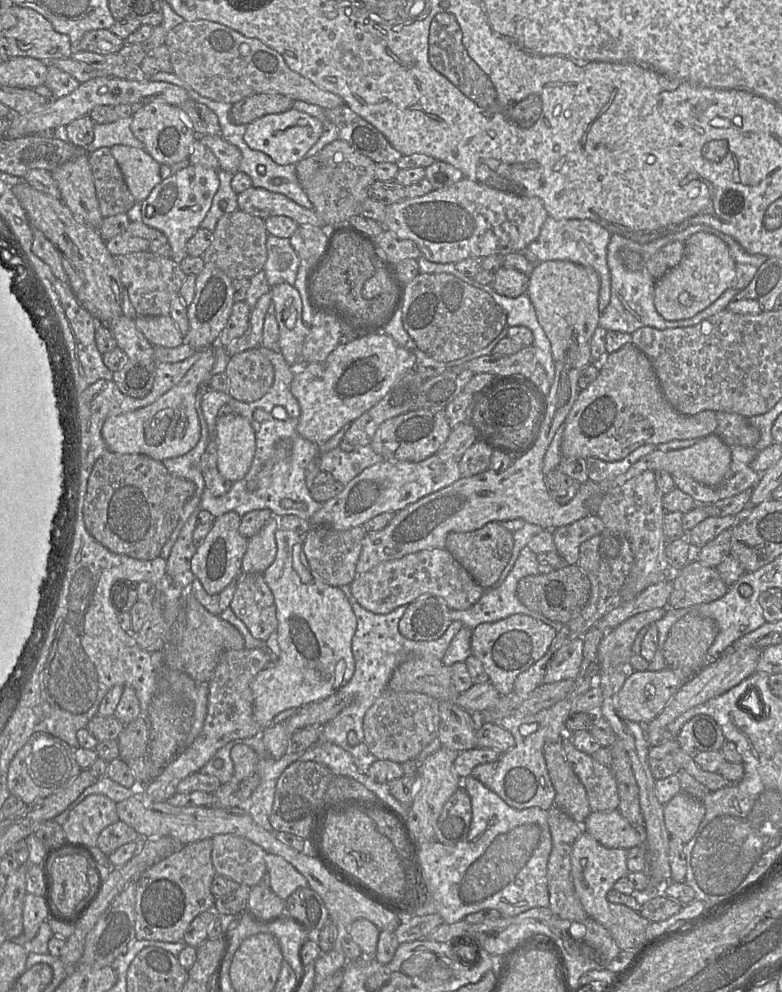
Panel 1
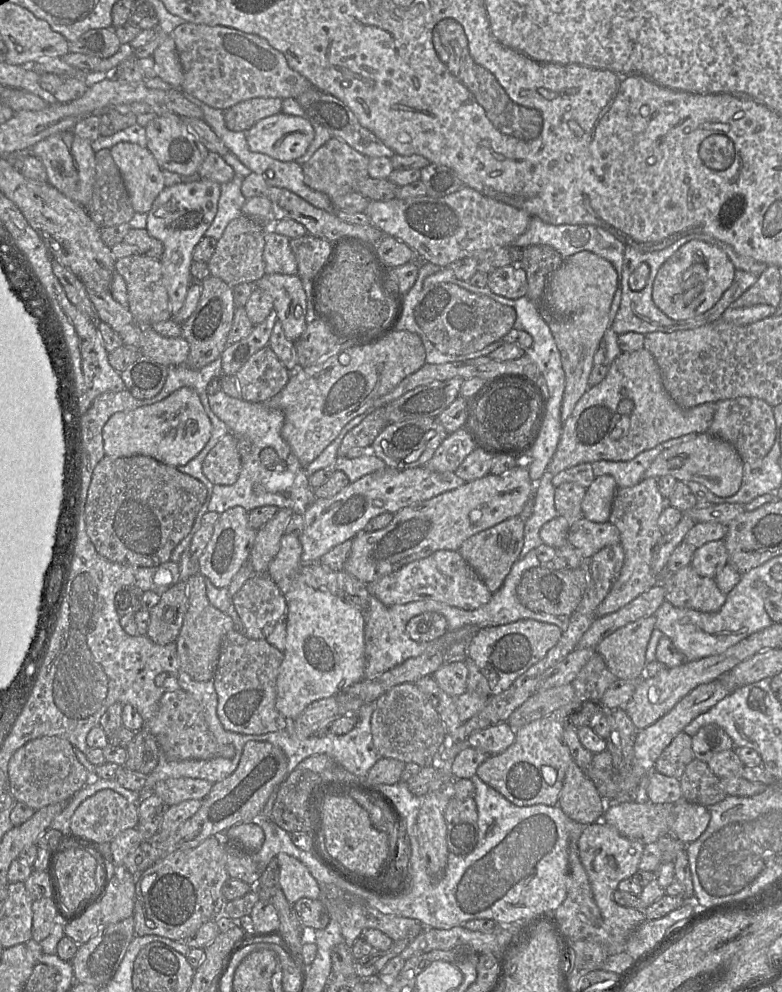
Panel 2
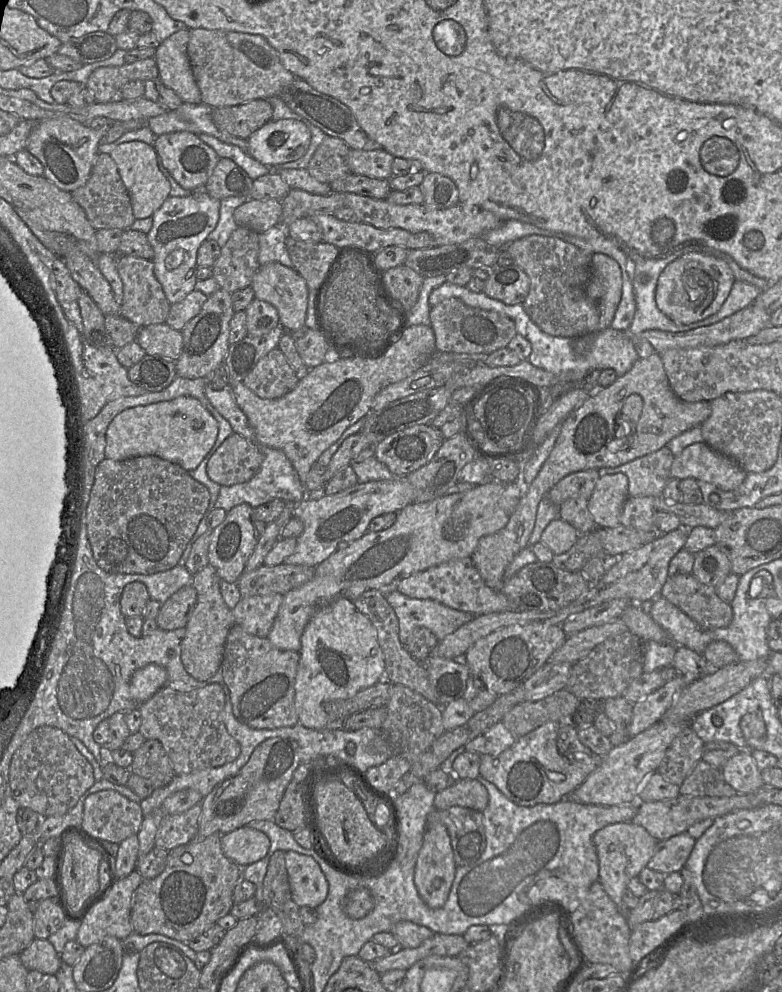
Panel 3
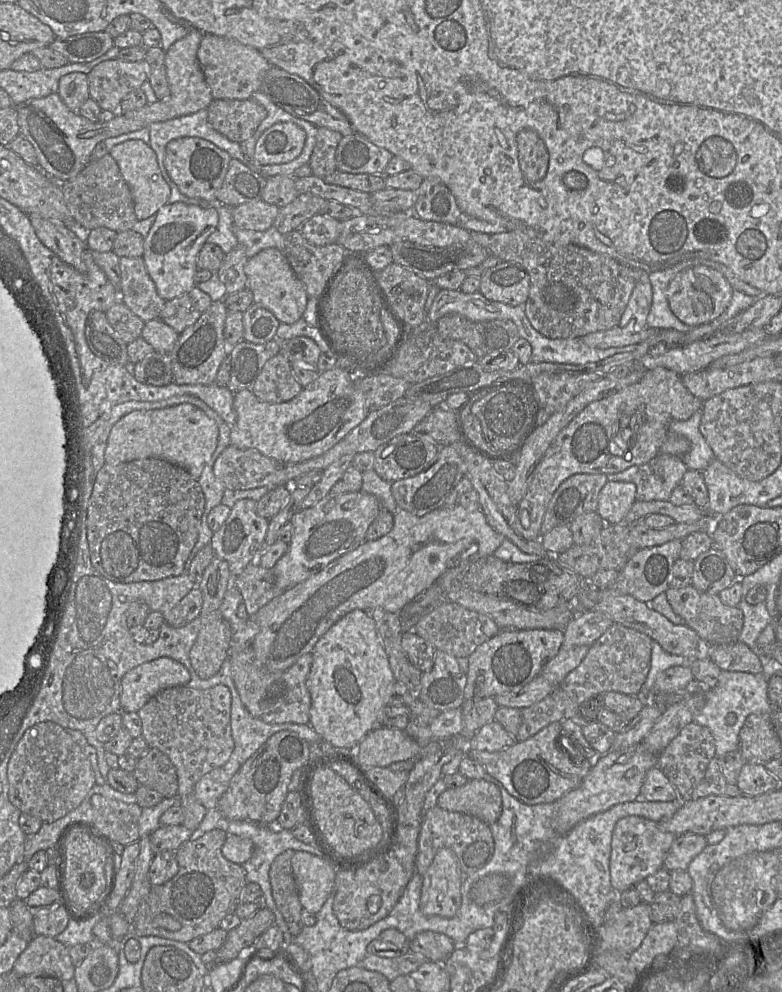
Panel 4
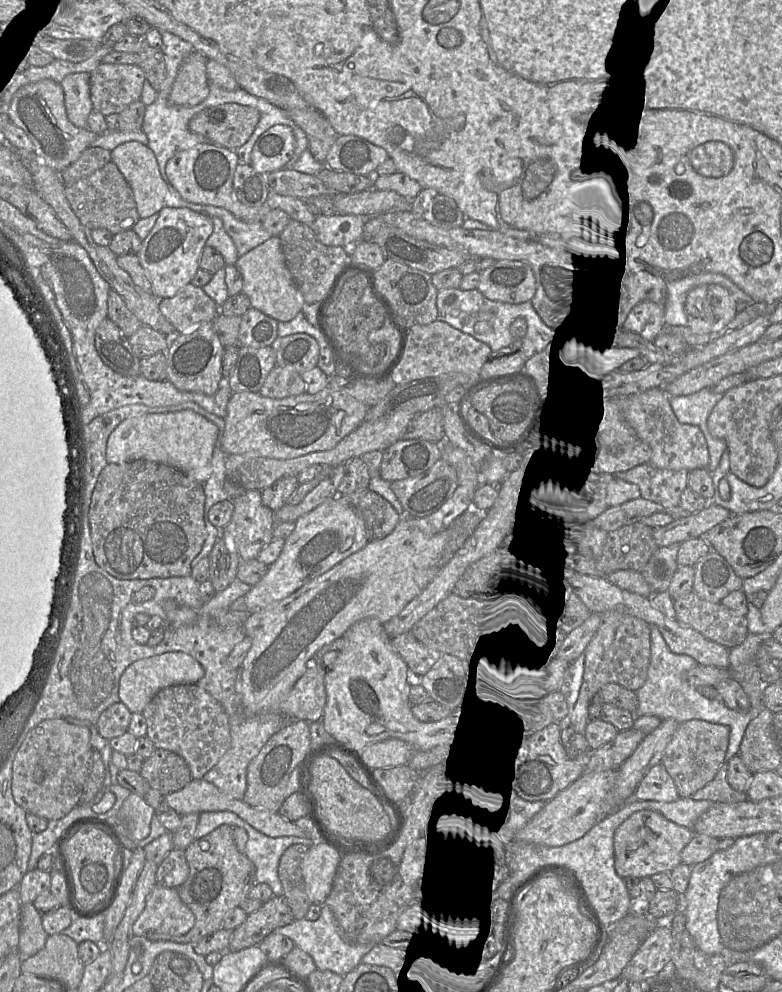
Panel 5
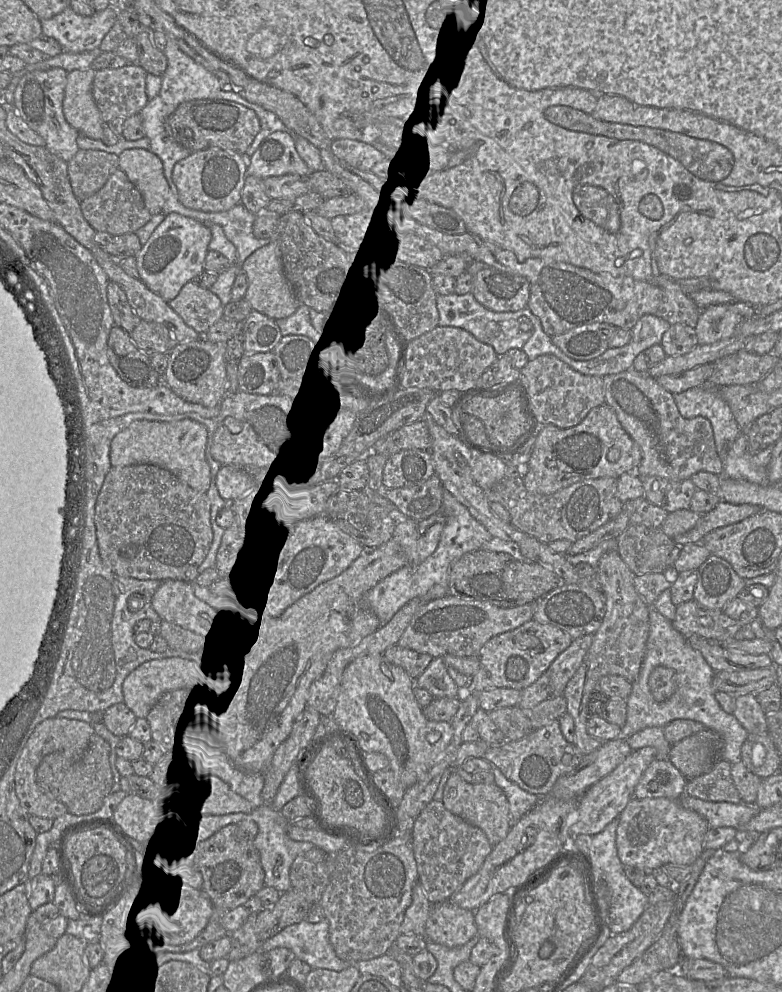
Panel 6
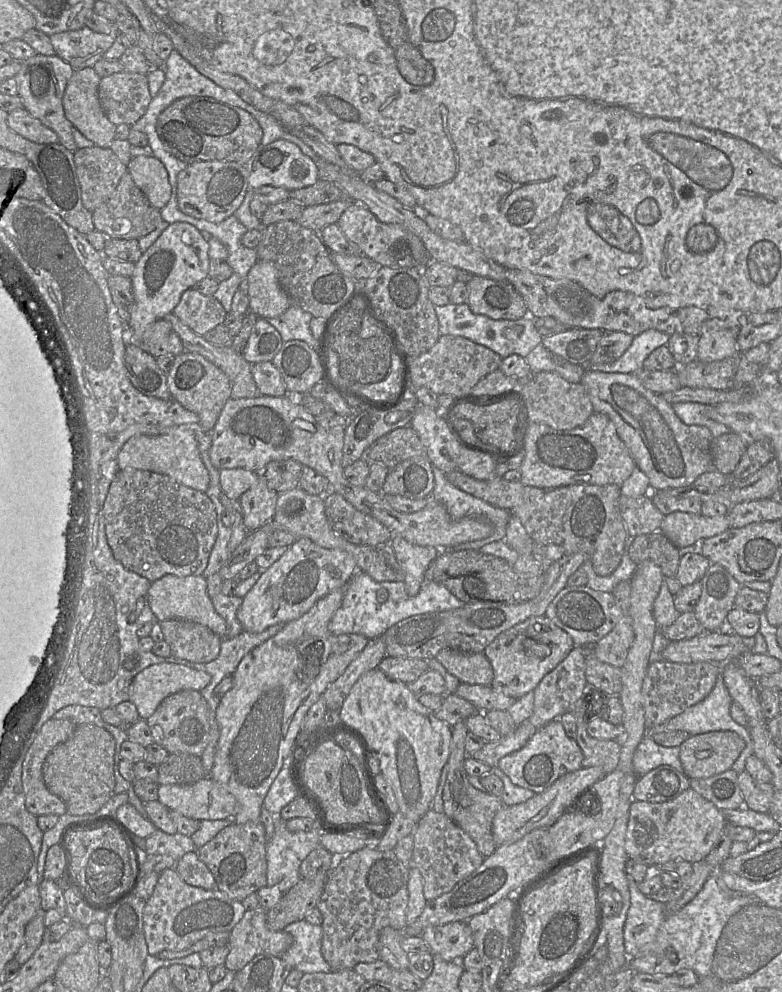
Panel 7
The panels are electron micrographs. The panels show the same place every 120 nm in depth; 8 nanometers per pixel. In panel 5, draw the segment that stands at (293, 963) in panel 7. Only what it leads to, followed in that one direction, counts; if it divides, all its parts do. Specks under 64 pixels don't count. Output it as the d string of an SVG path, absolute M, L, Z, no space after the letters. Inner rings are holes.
M324 904L321 906L321 915L316 921L308 921L305 918L294 920L289 925L278 928L273 932L277 932L289 938L295 947L308 954L312 958L316 969L331 971L341 976L355 969L372 947L377 946L349 945L345 943L336 930L336 920L333 912Z

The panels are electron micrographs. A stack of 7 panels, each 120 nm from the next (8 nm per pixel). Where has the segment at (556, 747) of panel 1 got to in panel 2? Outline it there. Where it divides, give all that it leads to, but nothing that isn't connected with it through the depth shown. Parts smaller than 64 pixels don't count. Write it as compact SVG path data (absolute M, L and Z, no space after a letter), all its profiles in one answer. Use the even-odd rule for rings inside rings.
M572 762L566 771L557 805L570 819L583 825L589 825L602 820L607 802L599 795L593 782L575 762Z

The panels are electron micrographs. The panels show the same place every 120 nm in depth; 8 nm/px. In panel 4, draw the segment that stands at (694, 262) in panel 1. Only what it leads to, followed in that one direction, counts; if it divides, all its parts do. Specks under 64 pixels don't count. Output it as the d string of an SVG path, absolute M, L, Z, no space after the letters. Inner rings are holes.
M707 265L688 267L671 280L666 291L673 314L683 323L697 327L719 317L729 306L733 288L724 275Z

